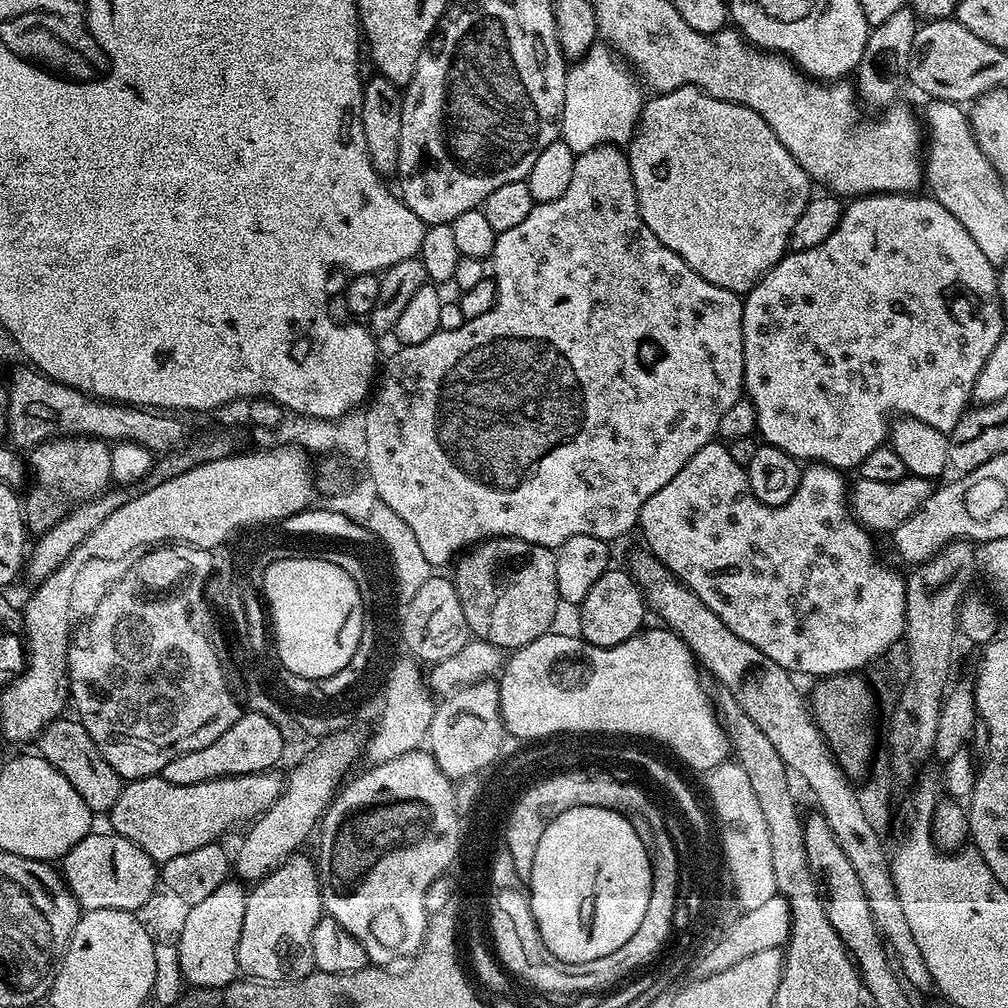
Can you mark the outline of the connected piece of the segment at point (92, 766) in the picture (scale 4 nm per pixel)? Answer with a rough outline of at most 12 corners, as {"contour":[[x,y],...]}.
{"contour":[[79,719],[53,720],[38,755],[82,794],[111,813],[125,781],[102,758]]}

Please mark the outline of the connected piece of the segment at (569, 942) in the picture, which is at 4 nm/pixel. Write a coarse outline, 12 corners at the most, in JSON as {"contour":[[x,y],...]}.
{"contour":[[578,806],[526,884],[542,942],[594,962],[634,938],[652,863],[627,816]]}

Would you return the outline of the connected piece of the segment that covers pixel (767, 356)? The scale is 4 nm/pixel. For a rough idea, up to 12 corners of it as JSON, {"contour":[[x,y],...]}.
{"contour":[[875,192],[743,297],[763,443],[945,434],[1006,330],[931,195]]}

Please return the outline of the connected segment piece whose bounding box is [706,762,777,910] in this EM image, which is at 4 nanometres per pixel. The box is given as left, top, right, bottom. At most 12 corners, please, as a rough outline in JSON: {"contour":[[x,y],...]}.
{"contour":[[740,764],[707,773],[736,902],[777,895],[766,818]]}

